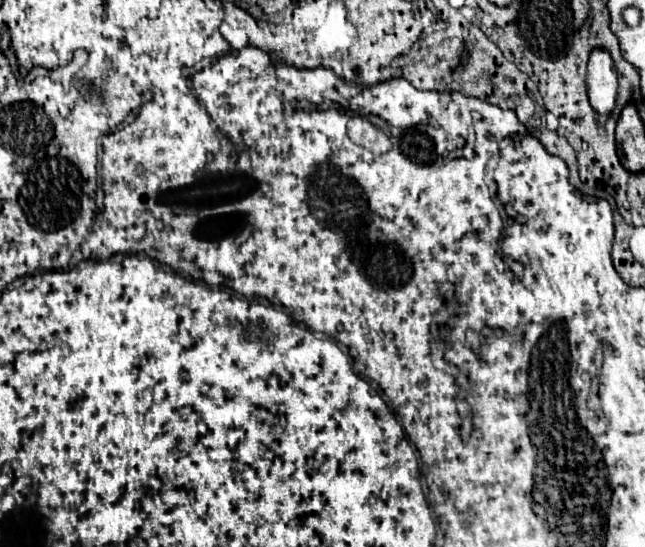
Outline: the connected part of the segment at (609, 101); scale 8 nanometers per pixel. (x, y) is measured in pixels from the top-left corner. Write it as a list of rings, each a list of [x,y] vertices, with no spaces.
[[[600,49],[592,51],[588,61],[588,99],[596,113],[610,115],[616,107],[618,97],[618,83],[616,83],[616,67],[612,63],[612,57]]]

